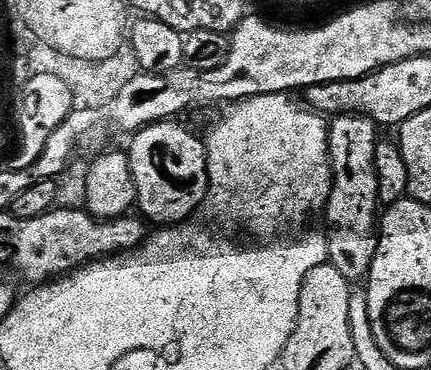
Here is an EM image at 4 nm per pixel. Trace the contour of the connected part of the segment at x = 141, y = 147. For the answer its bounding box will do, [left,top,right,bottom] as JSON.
[127,120,209,228]

